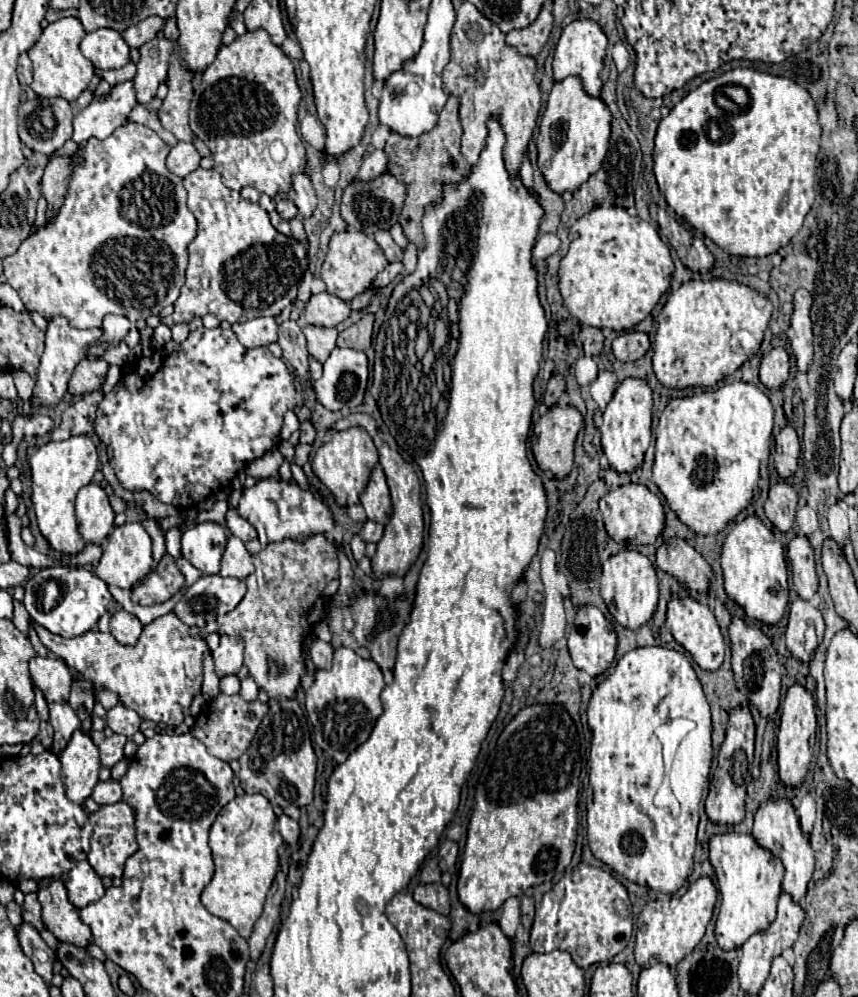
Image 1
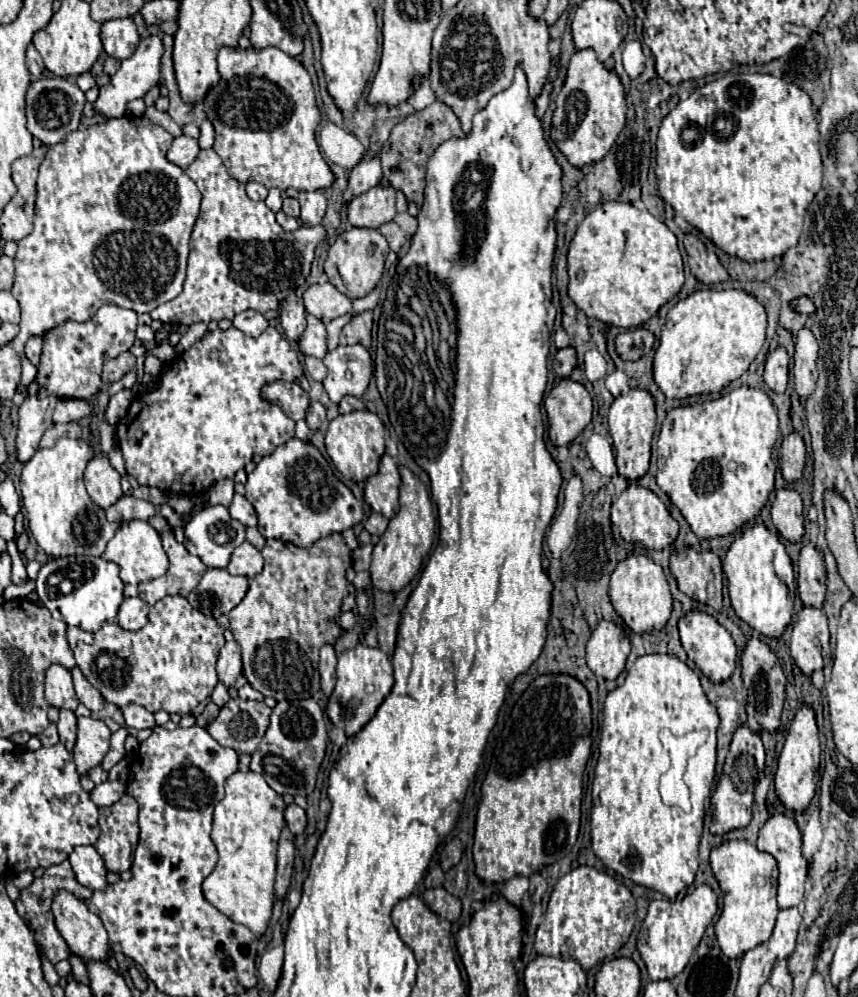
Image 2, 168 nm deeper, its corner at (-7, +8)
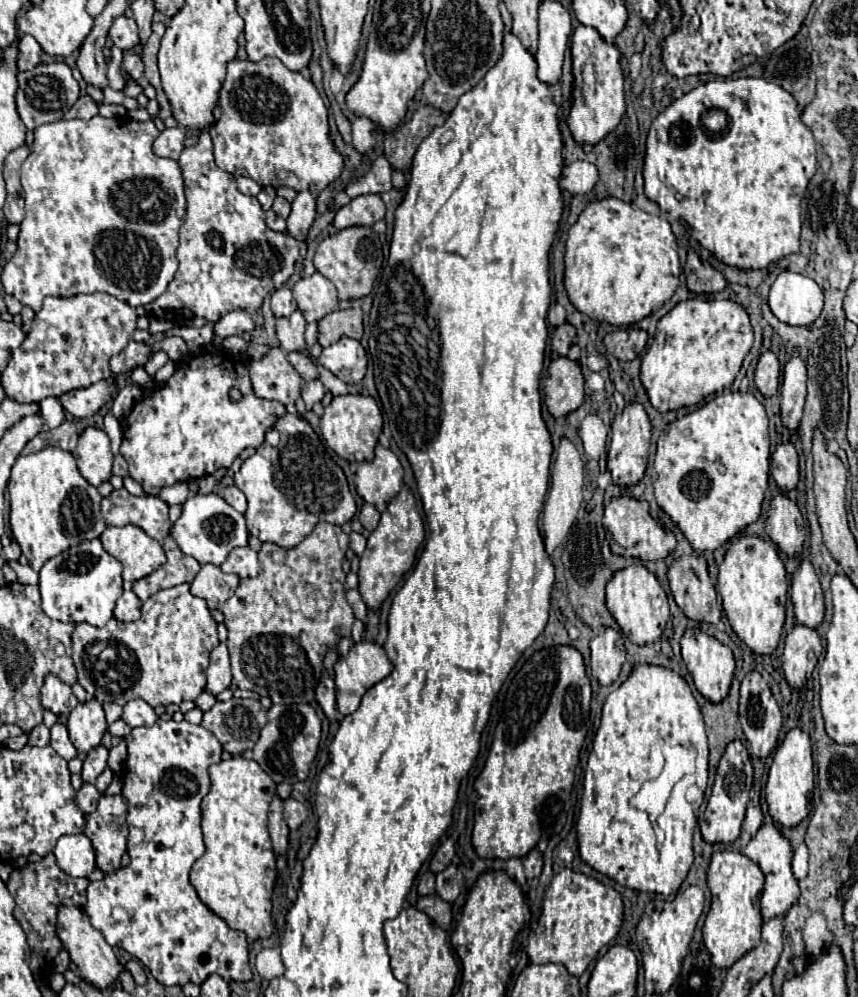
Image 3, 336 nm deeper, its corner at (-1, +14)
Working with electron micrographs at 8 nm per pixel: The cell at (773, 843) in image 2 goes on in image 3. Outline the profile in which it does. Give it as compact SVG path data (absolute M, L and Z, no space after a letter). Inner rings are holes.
M764 823L758 829L758 833L750 839L744 853L752 861L756 861L760 865L760 869L764 871L764 875L766 875L764 893L762 893L762 919L768 921L776 915L784 915L800 895L798 879L792 873L792 845L790 845L790 841L780 833L780 829L774 823L770 823L770 825Z

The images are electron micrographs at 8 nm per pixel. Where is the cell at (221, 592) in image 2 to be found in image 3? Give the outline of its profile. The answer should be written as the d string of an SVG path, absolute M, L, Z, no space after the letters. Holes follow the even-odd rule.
M202 565L194 581L190 583L190 593L208 603L208 609L214 611L222 607L236 591L240 579L236 575L222 573L218 565Z

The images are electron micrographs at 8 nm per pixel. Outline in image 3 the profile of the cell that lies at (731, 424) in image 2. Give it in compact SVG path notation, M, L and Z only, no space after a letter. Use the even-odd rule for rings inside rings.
M726 391L704 403L700 409L668 423L658 439L654 459L654 495L658 505L686 535L694 551L722 547L730 537L754 523L762 511L762 499L768 489L770 471L768 415L754 393Z

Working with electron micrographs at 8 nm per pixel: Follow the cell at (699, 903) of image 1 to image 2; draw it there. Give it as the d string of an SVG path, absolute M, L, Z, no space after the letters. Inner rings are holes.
M698 885L690 895L686 895L678 907L672 909L672 902L667 899L653 900L648 907L646 919L638 933L638 951L646 963L648 975L652 981L674 979L688 965L694 949L698 947L708 923L718 911L718 897L708 885Z

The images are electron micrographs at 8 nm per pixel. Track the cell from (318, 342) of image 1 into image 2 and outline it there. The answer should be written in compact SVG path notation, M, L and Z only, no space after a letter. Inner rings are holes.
M308 315L308 325L304 329L304 333L298 339L298 347L304 355L312 355L322 359L326 355L326 325L320 323L320 319Z

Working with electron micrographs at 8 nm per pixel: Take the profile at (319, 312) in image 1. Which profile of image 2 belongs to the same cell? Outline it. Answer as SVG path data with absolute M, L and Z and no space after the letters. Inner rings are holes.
M332 283L310 285L304 291L304 307L310 315L318 317L322 323L330 323L332 319L346 315L352 311L352 301L342 295Z

